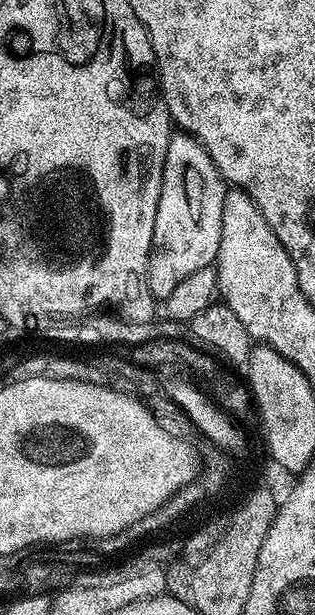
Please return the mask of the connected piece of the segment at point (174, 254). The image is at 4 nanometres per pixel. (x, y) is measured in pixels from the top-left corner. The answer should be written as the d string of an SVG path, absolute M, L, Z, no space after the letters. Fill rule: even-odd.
M169 136L162 191L154 219L152 250L149 251L148 285L157 302L165 301L182 279L215 262L218 243L222 239L225 192L226 182L204 148L193 137Z

